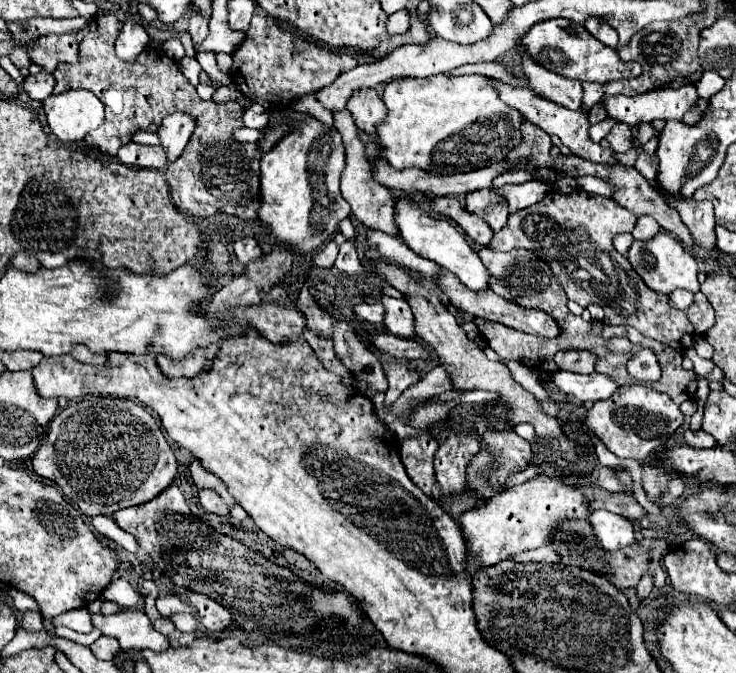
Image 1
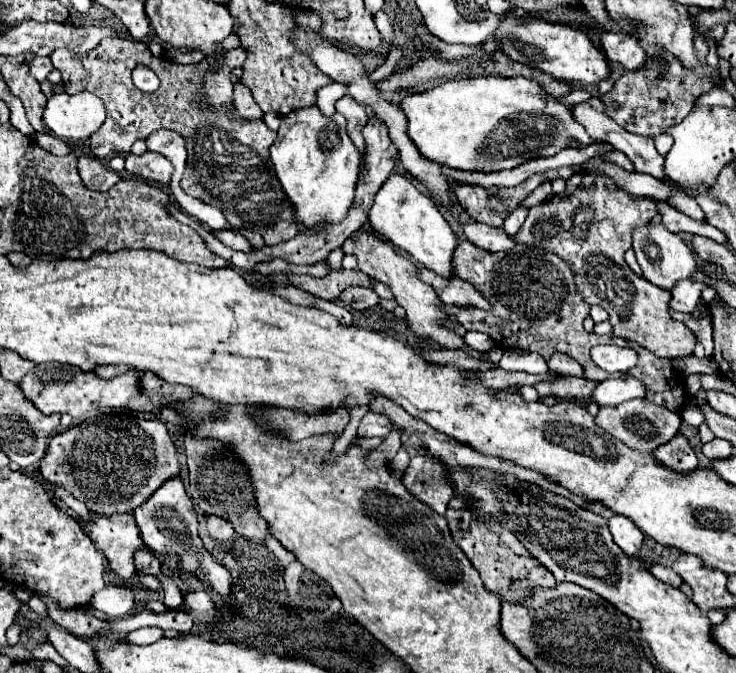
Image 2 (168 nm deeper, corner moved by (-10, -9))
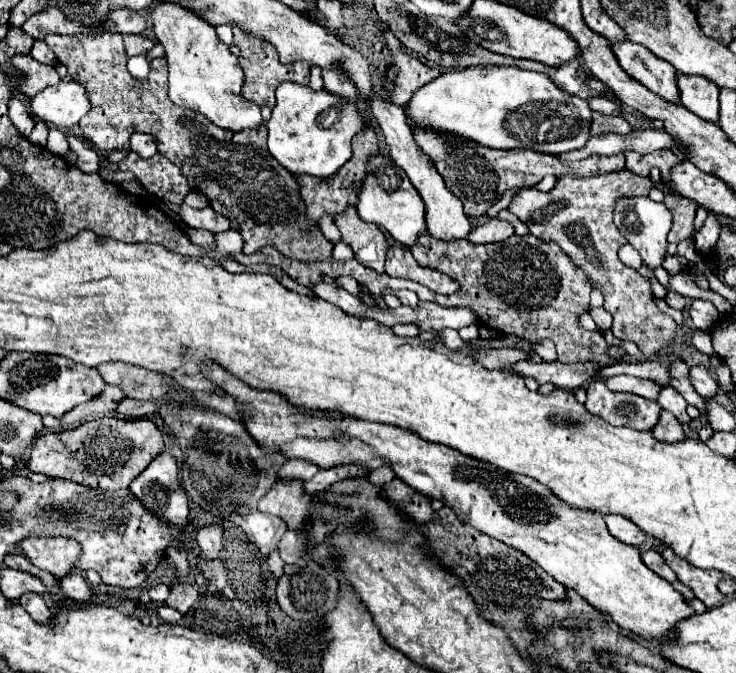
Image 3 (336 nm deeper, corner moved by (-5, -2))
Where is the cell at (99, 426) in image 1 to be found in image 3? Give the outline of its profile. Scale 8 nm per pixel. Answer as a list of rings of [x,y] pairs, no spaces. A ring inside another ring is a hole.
[[[101,417],[63,433],[41,435],[29,455],[29,471],[99,489],[127,489],[131,479],[163,449],[163,435],[151,419]]]

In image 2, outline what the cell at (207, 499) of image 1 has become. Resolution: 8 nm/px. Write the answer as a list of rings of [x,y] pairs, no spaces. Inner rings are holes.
[[[210,514],[210,516],[208,516],[208,532],[210,532],[210,536],[212,536],[214,540],[218,540],[218,542],[228,542],[228,540],[232,538],[232,534],[234,534],[234,528],[232,528],[232,524],[230,524],[226,518]]]

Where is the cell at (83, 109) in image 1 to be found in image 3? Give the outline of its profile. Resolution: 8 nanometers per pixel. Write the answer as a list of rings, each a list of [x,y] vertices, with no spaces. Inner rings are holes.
[[[59,81],[57,85],[45,87],[29,99],[31,113],[47,125],[69,129],[87,115],[89,99],[83,85],[75,81]]]

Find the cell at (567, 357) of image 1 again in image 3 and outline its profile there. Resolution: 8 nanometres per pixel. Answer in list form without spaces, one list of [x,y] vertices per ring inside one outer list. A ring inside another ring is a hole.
[[[541,339],[541,341],[531,343],[531,351],[535,351],[543,361],[555,361],[557,359],[555,345],[549,339]]]

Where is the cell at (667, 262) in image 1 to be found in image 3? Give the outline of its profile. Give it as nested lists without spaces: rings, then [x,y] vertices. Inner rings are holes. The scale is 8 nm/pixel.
[[[619,197],[613,211],[613,223],[617,229],[621,229],[623,237],[633,245],[643,263],[651,269],[659,267],[665,259],[665,247],[667,247],[667,233],[671,229],[671,211],[657,201],[651,201],[649,197]]]

